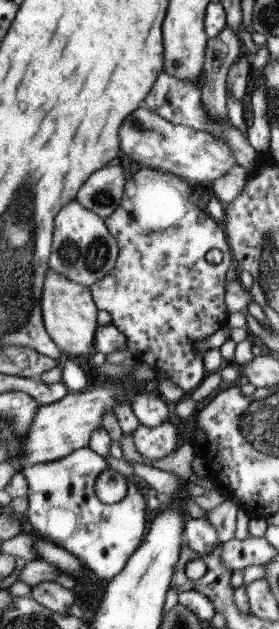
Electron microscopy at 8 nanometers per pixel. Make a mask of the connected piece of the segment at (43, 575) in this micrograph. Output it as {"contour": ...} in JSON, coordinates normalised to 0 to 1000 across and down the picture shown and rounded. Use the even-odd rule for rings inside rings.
{"contour":[[[140,886],[122,890],[93,893],[72,906],[61,922],[97,927],[115,935],[129,927],[158,924],[194,924],[219,930],[219,933],[258,938],[276,924],[262,916],[211,908],[194,898],[168,895],[158,889]]]}

